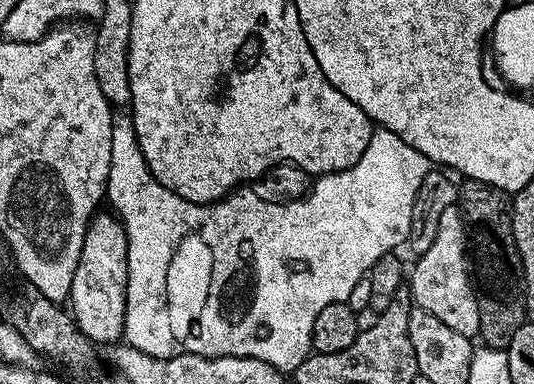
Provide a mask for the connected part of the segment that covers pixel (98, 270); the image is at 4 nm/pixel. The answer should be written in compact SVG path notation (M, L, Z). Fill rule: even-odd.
M96 213L87 225L81 260L73 272L69 313L86 338L96 344L115 344L123 338L127 311L127 237L123 223L114 213Z

